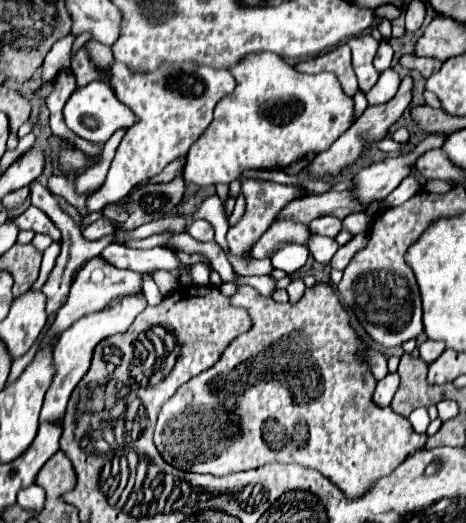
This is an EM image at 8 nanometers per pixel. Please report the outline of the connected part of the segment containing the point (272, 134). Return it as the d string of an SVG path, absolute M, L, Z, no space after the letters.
M273 52L247 54L239 64L231 66L229 72L233 74L237 86L233 94L225 96L217 104L215 120L191 146L187 164L183 168L183 178L187 182L193 182L197 186L213 186L217 182L229 184L231 180L241 178L243 170L247 168L283 170L309 152L327 150L353 124L353 100L347 100L347 96L343 96L337 78L329 72L301 74Z

